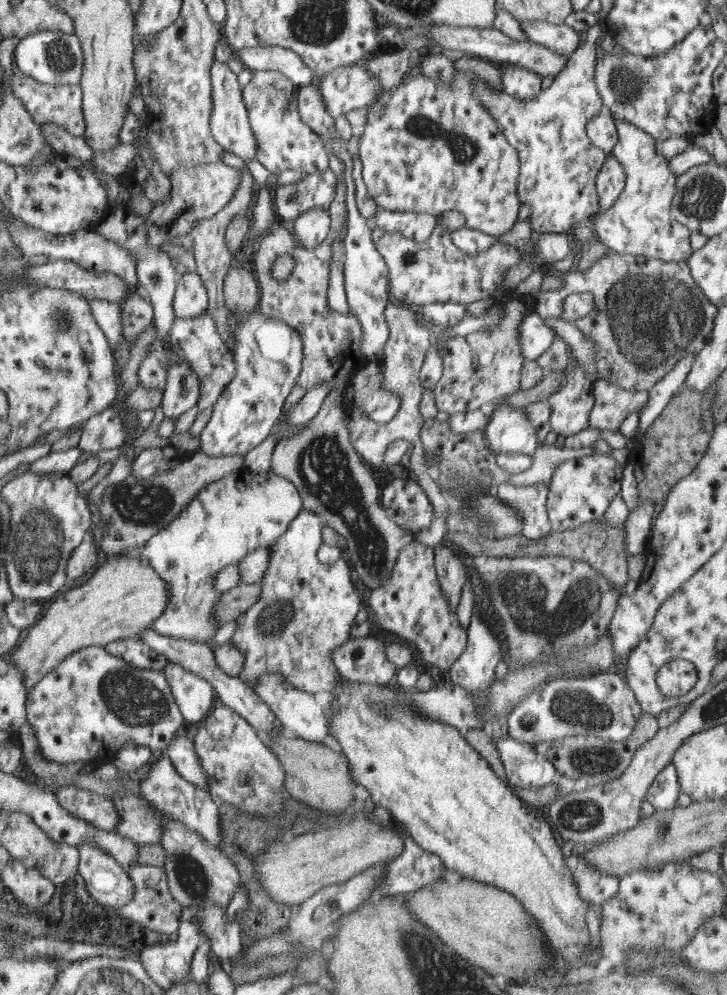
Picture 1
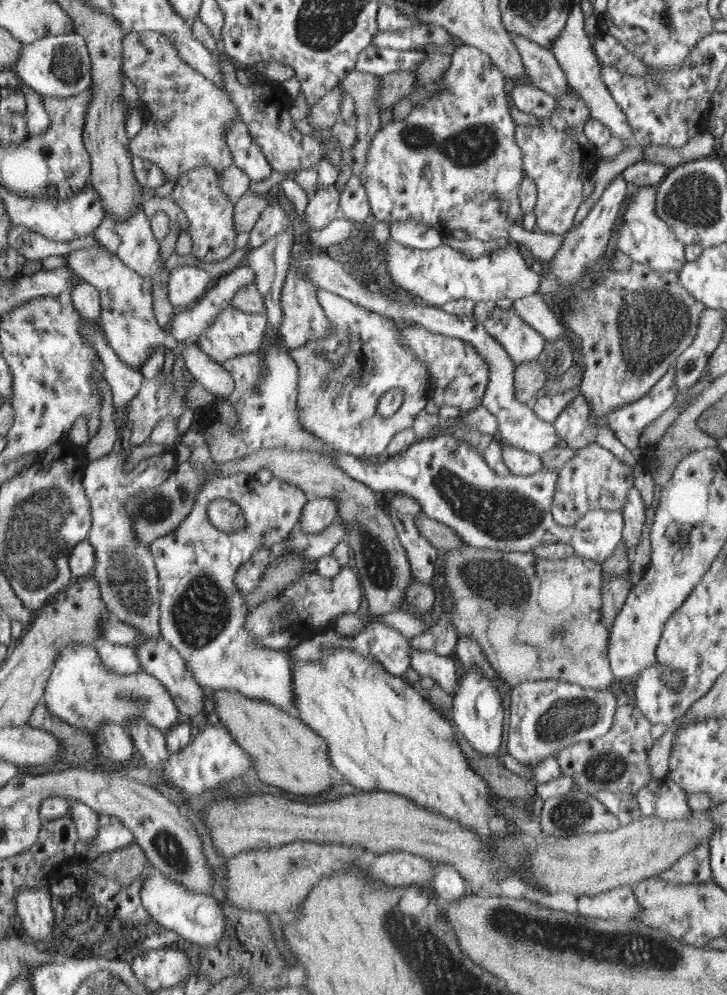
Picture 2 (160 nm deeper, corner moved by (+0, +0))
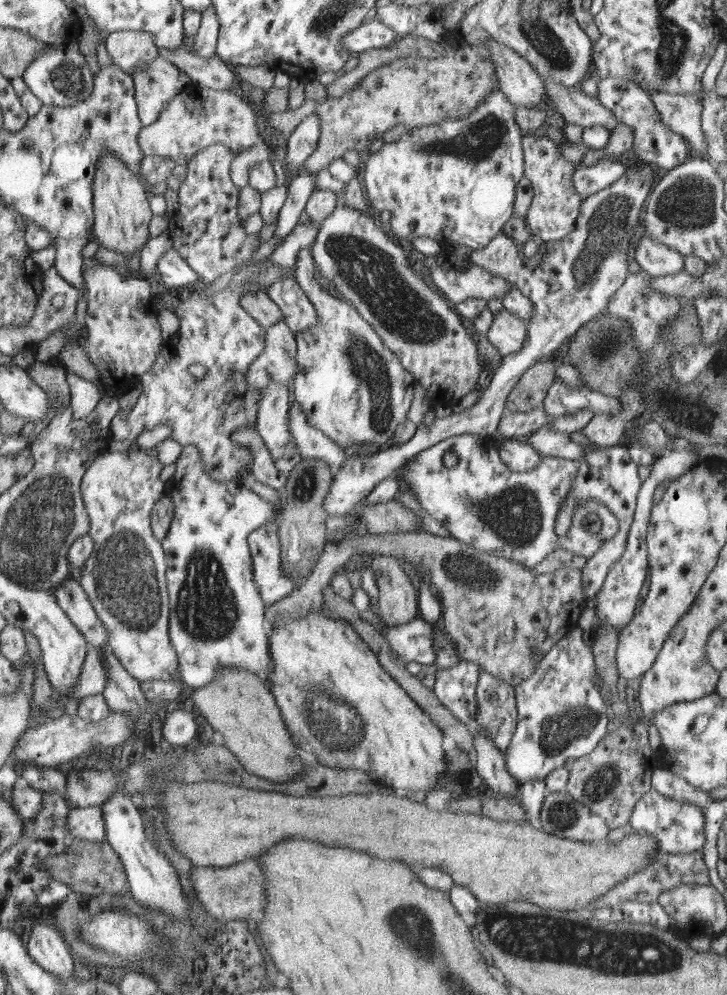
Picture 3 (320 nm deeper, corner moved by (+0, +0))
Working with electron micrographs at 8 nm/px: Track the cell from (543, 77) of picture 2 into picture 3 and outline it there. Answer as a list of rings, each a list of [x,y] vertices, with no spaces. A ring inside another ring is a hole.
[[[546,78],[546,90],[549,90],[550,100],[562,114],[566,124],[578,125],[583,128],[601,125],[609,132],[618,124],[614,112],[600,104],[599,99],[588,96],[580,88],[563,86],[553,78]]]

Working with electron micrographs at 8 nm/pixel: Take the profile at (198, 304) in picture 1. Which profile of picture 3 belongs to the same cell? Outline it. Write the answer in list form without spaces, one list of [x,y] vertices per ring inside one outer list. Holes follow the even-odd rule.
[[[170,248],[158,260],[157,267],[161,280],[167,288],[176,290],[184,288],[186,294],[196,291],[198,275],[174,248]]]

